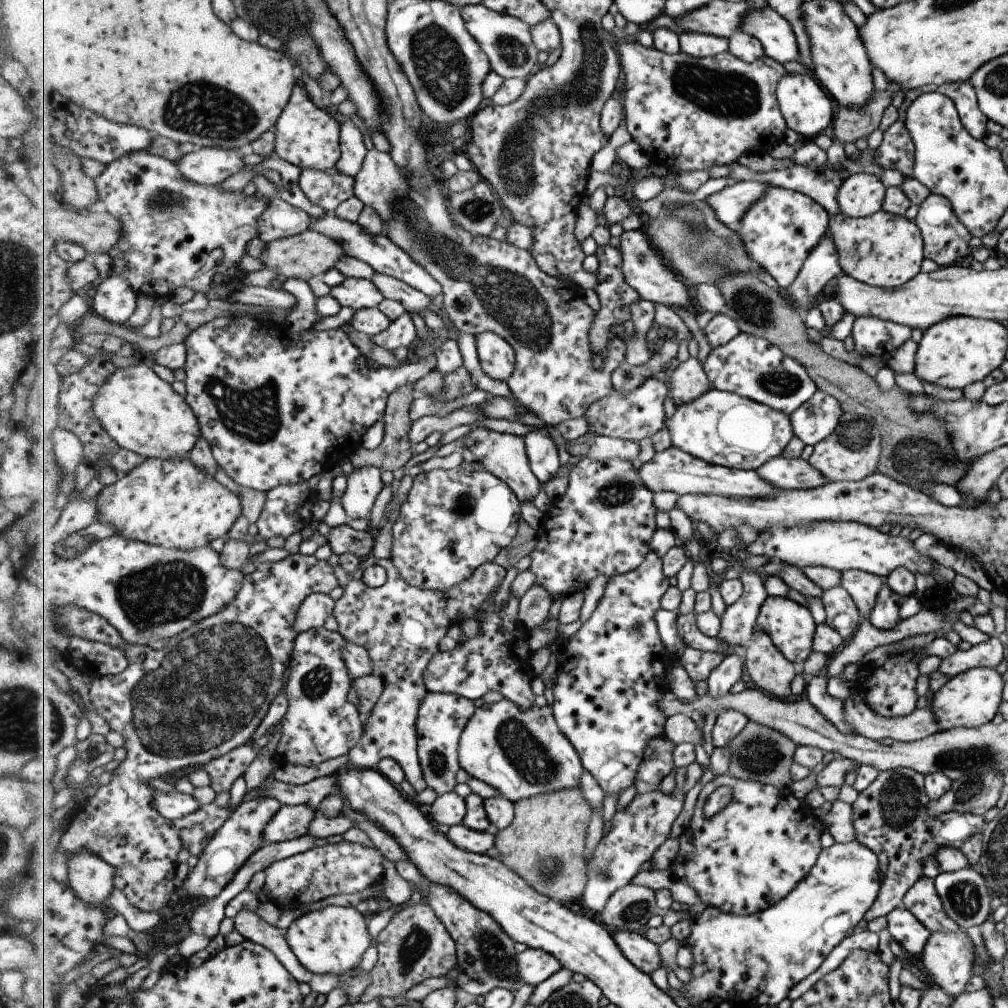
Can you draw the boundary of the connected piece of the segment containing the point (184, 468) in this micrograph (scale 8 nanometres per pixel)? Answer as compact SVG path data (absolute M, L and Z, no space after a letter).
M151 457L114 485L106 486L99 498L101 521L116 526L121 535L130 539L140 539L144 543L168 549L194 551L211 546L218 538L229 538L244 513L242 498L228 486L220 484L214 475L205 473L191 459L156 459Z

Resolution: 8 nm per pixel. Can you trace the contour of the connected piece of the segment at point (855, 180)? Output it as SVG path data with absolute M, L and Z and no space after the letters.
M849 174L836 194L840 213L858 219L881 211L885 187L878 176Z

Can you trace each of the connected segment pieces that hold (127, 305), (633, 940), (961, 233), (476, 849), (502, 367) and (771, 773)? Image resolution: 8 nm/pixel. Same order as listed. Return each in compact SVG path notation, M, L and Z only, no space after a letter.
M112 276L97 287L92 302L92 313L111 323L126 326L139 306L139 294L134 291L128 279Z
M620 929L615 939L626 957L647 974L652 974L663 966L658 944L648 940L644 934Z
M931 193L920 205L918 216L914 222L921 231L923 239L923 254L926 259L934 261L938 267L959 264L969 254L969 242L973 238L968 228L959 222L950 202L941 195Z
M464 823L450 828L447 838L458 846L458 849L485 855L495 847L496 831L479 832L465 826Z
M493 331L477 334L482 367L494 379L508 381L517 366L517 351L508 339Z
M751 721L748 727L735 737L729 745L731 749L730 774L736 779L762 782L768 785L778 786L780 789L791 787L795 783L793 767L799 746L786 734L778 730Z

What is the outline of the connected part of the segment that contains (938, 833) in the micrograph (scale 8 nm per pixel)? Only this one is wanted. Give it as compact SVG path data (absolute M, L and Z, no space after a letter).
M905 767L879 772L876 780L859 794L858 799L852 805L852 825L855 841L861 843L876 855L884 852L884 854L888 855L889 861L888 870L886 870L885 878L881 882L878 897L872 907L866 912L866 916L864 916L867 922L879 917L886 917L892 910L903 905L906 892L923 874L925 861L934 856L938 849L943 847L960 849L964 842L967 842L973 835L982 834L985 830L987 823L982 815L950 812L937 818L930 817L927 814L927 802L930 799L923 790L924 782L924 775Z

